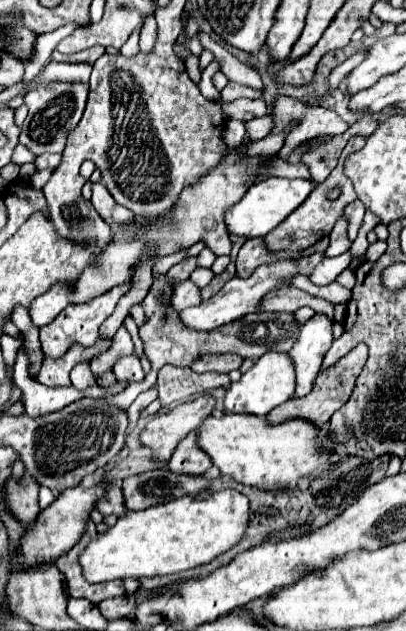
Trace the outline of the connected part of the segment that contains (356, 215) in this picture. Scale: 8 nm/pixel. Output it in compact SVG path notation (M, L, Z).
M353 201L351 205L347 205L345 213L347 213L347 217L349 217L349 241L355 241L361 225L363 225L365 207L361 205L361 201Z

